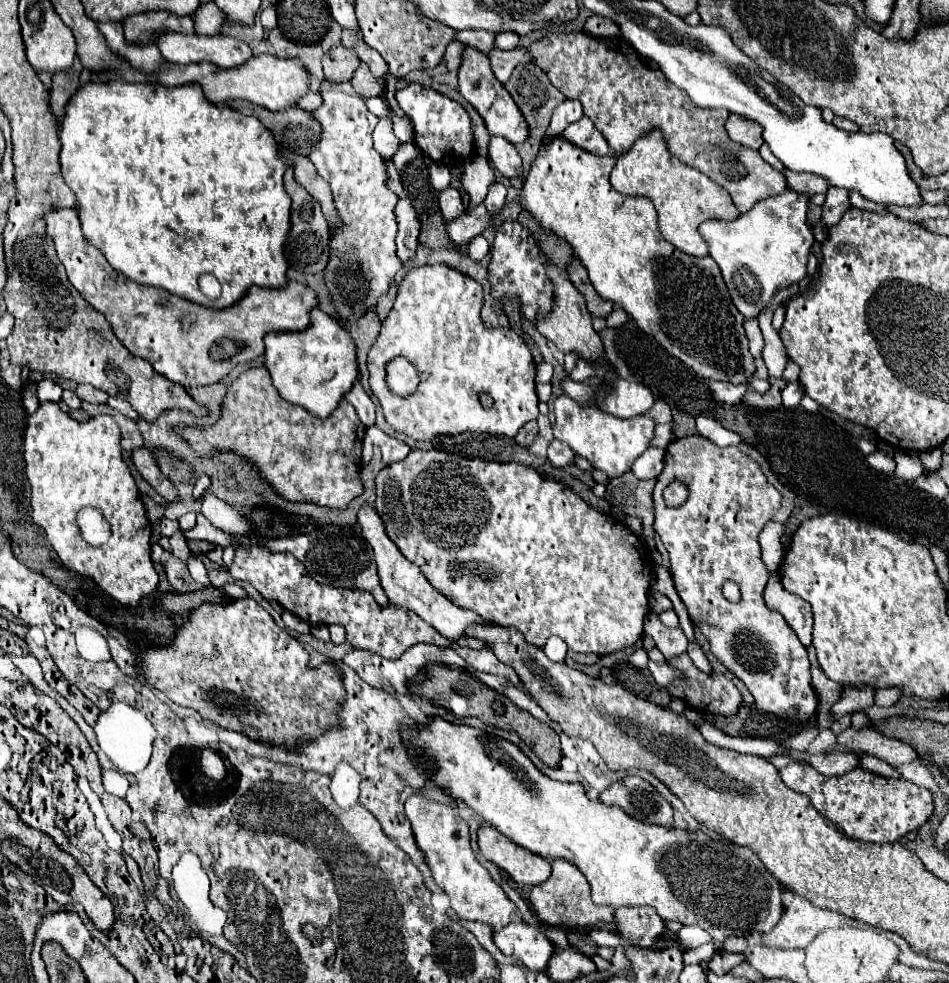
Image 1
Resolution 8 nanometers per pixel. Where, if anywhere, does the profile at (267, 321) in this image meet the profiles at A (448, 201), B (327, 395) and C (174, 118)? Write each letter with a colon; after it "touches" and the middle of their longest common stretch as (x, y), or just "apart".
A: apart
B: touches (286, 331)
C: touches (163, 287)

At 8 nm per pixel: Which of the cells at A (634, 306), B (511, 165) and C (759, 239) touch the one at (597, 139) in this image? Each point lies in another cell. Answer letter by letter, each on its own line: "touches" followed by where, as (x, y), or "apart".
A: touches (582, 148)
B: apart
C: apart

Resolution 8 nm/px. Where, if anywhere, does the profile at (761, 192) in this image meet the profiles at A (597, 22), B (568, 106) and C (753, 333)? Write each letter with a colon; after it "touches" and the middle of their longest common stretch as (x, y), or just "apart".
A: touches (599, 37)
B: touches (578, 101)
C: apart

